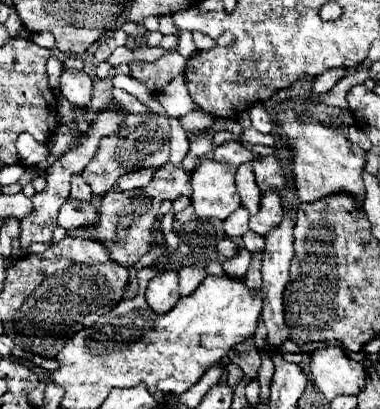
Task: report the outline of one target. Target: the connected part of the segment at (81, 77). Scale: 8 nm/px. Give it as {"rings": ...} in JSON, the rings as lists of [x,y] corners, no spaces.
{"rings":[[[63,64],[61,72],[61,94],[75,106],[87,106],[93,92],[93,82],[83,70],[69,70]]]}

